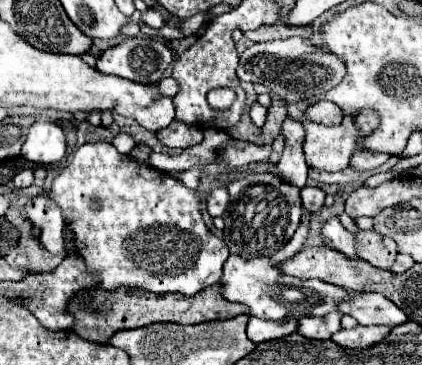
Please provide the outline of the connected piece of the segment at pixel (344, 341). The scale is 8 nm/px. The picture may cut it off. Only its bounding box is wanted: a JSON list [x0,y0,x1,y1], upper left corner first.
[331,326,389,348]

